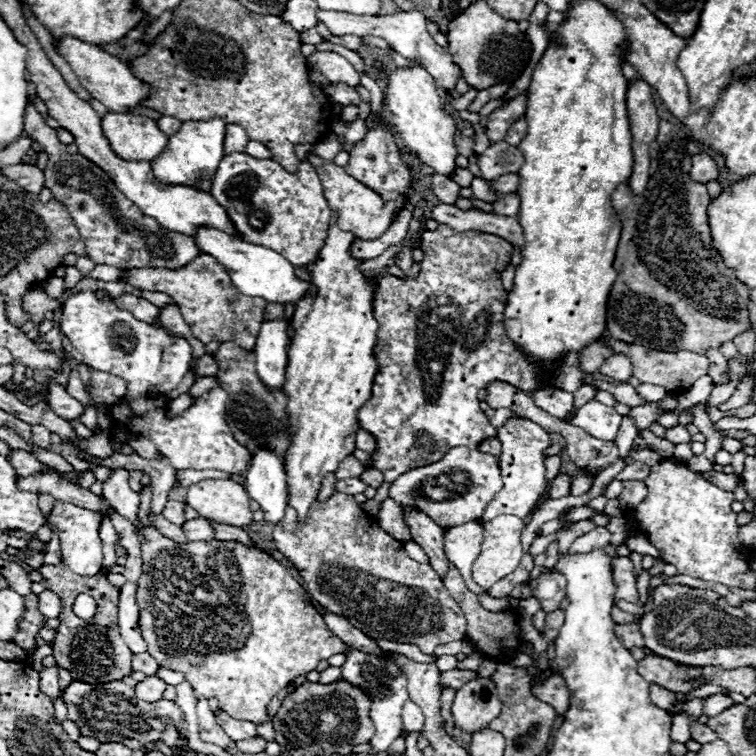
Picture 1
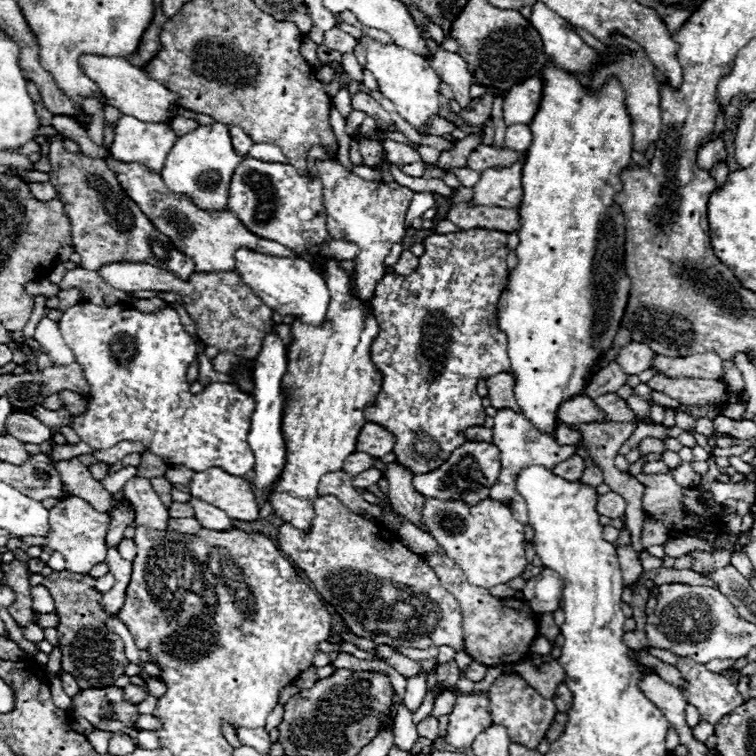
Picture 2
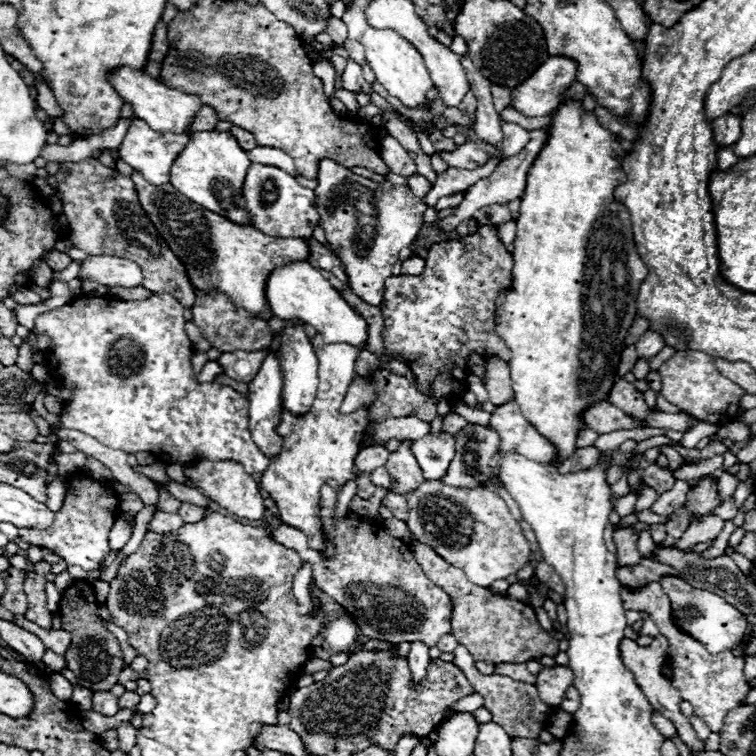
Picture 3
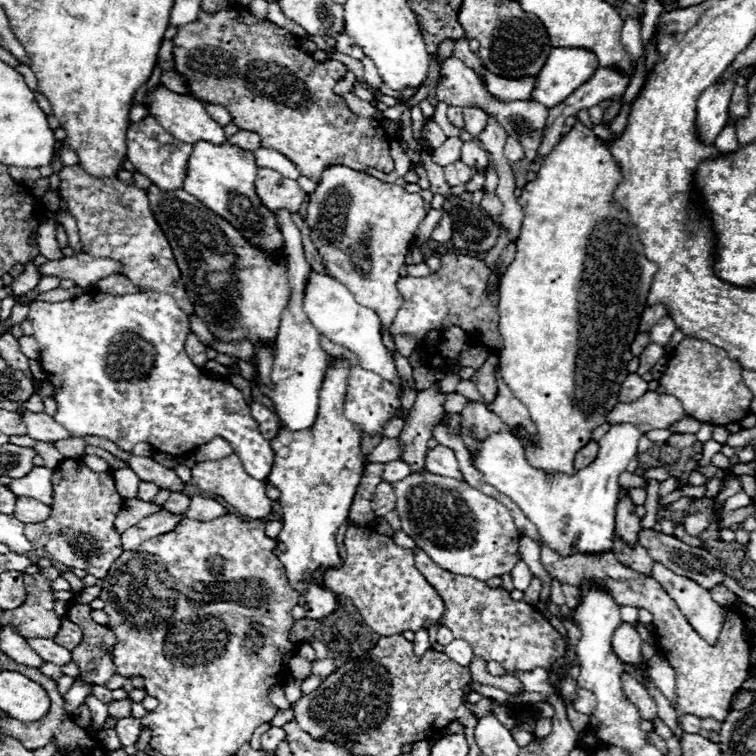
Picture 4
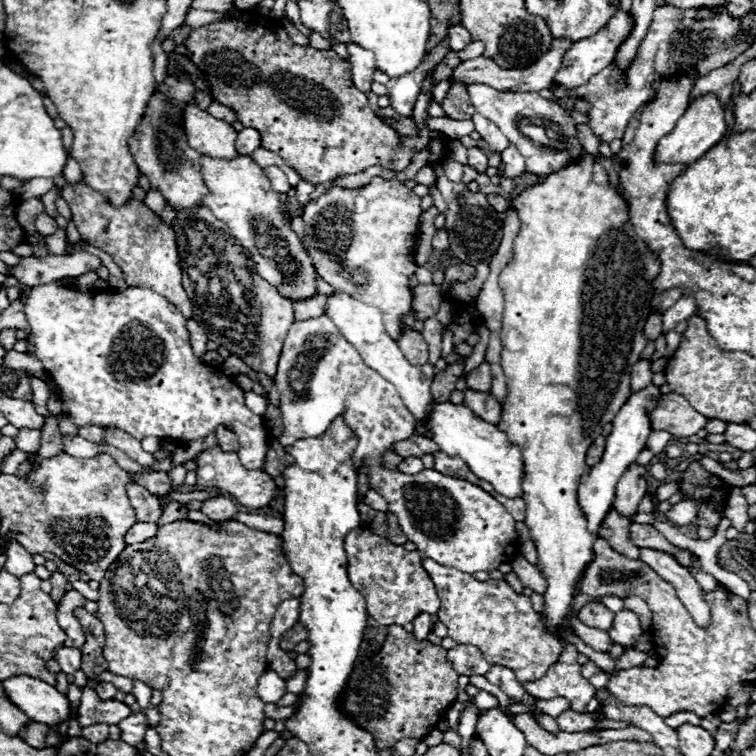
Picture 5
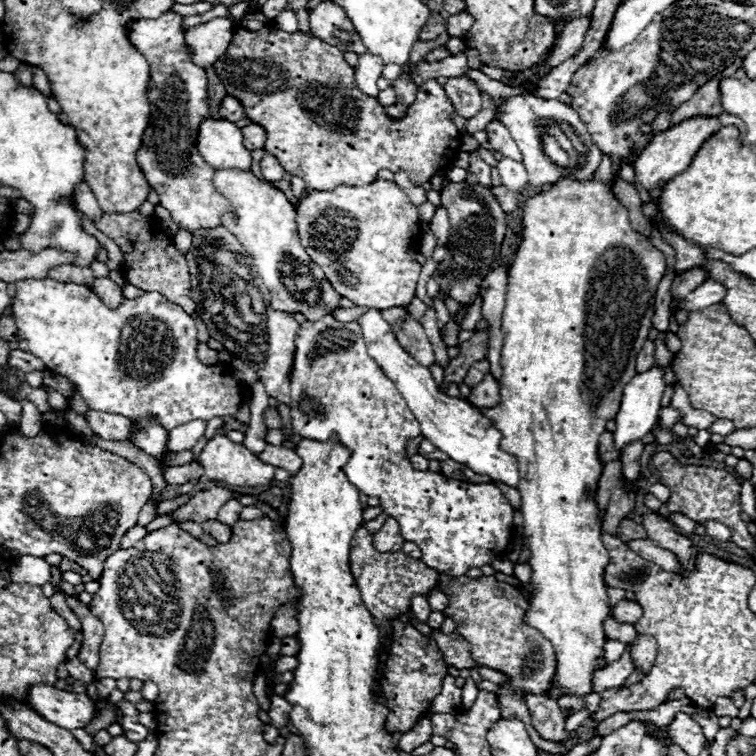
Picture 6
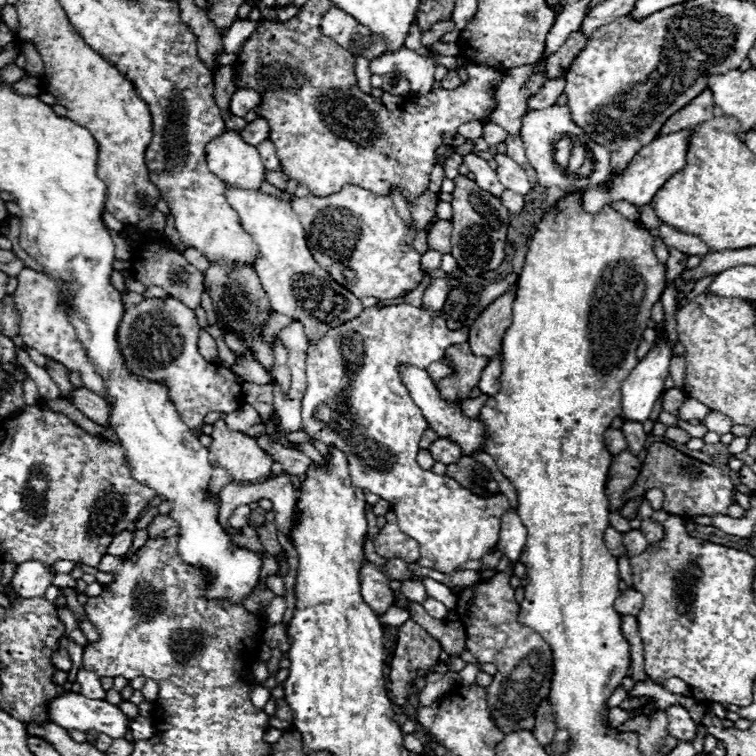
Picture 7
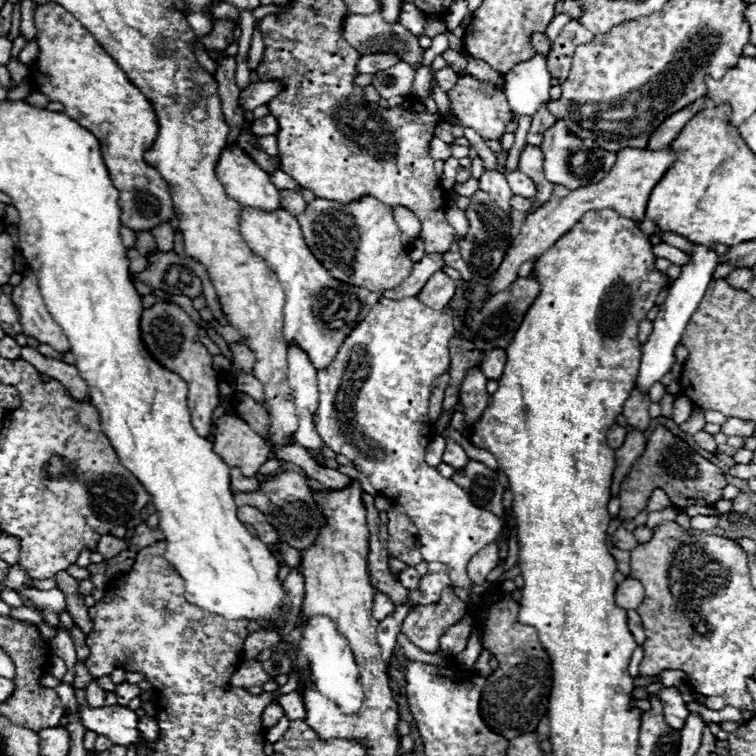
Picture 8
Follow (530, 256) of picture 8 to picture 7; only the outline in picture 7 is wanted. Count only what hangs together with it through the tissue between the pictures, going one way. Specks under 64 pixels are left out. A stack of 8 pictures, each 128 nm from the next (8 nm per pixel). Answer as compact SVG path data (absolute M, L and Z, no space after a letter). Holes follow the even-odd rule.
M694 128L690 130L682 130L678 134L666 134L666 136L658 136L654 138L654 142L650 142L650 146L644 146L634 160L630 162L630 166L626 168L626 172L622 176L612 174L612 190L606 192L604 188L596 186L590 190L584 190L584 210L586 212L600 212L606 204L612 204L616 200L626 200L638 208L642 208L644 204L648 204L656 192L670 180L672 174L680 172L686 166L686 152L690 146L690 136L692 136Z

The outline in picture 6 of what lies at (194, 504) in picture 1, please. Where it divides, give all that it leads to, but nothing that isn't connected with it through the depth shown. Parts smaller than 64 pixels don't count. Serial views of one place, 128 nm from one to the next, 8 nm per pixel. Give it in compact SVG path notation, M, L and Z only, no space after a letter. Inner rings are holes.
M216 434L204 446L198 462L204 468L204 476L202 476L204 482L212 480L212 482L222 482L222 484L228 484L228 486L240 488L240 490L260 490L260 488L268 488L274 480L274 468L272 466L262 464L260 458L256 458L248 448L228 440L224 434Z

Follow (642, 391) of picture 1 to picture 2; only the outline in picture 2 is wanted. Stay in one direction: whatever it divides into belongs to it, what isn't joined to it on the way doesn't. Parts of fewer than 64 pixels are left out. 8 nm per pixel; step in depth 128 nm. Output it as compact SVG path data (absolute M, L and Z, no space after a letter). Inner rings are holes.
M654 376L652 380L646 382L650 390L654 392L664 392L670 398L682 402L682 404L712 404L712 406L722 406L726 402L726 386L722 382L710 382L702 378L678 378L670 380L664 376Z

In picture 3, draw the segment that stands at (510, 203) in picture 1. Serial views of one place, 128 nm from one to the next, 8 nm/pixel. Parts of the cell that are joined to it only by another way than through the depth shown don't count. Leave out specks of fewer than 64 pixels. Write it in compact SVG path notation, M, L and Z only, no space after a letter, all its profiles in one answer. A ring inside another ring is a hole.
M532 130L530 132L530 142L526 144L526 150L522 150L522 154L516 154L514 158L506 158L502 160L496 170L488 176L488 178L482 178L478 182L474 182L474 186L470 186L464 194L464 200L452 210L452 214L444 220L436 220L436 226L442 226L444 230L454 230L460 222L468 220L476 210L480 210L482 206L490 206L490 202L502 202L502 204L508 204L516 198L522 198L524 194L524 186L526 186L526 176L528 176L528 168L532 166L534 158L538 156L540 148L544 146L546 142L546 130Z

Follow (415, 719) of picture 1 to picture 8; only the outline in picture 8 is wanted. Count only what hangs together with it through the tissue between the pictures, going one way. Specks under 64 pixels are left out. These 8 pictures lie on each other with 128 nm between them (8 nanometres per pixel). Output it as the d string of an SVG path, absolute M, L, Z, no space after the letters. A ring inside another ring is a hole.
M410 566L410 568L406 568L406 570L400 572L400 578L398 578L398 580L400 580L402 586L406 586L406 590L412 592L412 590L418 590L418 586L420 586L420 578L422 578L422 576Z

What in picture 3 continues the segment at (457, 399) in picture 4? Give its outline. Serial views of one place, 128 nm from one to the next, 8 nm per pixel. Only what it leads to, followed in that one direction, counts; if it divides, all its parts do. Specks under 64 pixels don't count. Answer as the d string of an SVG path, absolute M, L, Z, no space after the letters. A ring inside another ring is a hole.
M457 404L452 406L451 412L462 416L468 420L468 422L481 425L487 425L491 417L490 413L470 408L466 404Z

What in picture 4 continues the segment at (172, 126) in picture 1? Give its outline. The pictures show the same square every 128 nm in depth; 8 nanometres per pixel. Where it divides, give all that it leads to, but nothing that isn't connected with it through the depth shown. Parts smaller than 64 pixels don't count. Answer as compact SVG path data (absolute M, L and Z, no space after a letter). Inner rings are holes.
M206 104L206 110L208 110L208 114L210 114L210 118L214 118L214 122L218 122L220 126L226 126L226 124L230 124L230 114L226 112L226 108L224 106L220 106L220 104Z

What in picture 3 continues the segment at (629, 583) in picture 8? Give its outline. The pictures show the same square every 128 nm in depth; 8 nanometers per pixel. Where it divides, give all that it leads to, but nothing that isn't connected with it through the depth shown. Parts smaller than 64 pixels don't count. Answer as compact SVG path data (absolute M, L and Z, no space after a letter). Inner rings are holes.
M659 634L654 638L653 644L650 644L650 646L638 646L634 640L624 638L620 650L622 650L622 660L626 662L628 670L634 674L638 686L642 688L642 692L646 694L646 698L648 698L648 702L654 706L654 710L662 712L662 716L668 718L668 720L676 726L678 738L688 746L688 750L690 750L692 754L702 752L702 750L704 750L704 742L698 740L698 736L696 736L694 728L690 726L688 718L680 712L680 702L682 702L682 698L680 698L680 694L678 694L678 690L670 684L670 680L666 680L666 678L660 674L660 666L662 666L662 662L665 662L667 658L668 640Z

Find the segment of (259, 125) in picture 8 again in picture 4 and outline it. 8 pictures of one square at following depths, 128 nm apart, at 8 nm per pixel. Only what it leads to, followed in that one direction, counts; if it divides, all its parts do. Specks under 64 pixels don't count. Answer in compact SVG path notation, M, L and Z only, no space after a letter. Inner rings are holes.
M238 130L234 136L228 138L232 144L240 146L242 150L256 150L260 148L260 136L256 132L248 132L248 130Z

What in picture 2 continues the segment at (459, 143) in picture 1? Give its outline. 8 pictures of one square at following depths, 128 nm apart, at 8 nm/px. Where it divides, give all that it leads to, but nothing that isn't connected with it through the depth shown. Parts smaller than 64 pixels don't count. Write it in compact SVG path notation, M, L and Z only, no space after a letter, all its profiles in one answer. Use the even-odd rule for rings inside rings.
M434 116L432 120L430 120L430 134L436 134L436 136L452 136L452 132L454 132L454 124L452 122L448 122L448 120L444 120L444 118L440 118L440 116Z

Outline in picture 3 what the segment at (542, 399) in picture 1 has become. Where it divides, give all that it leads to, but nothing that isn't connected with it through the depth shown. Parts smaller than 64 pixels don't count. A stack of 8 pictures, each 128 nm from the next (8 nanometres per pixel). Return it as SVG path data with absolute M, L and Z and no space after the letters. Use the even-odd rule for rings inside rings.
M594 402L594 406L588 406L582 412L582 422L586 422L586 428L598 434L608 434L614 430L628 430L628 428L638 426L628 414L624 414L610 402Z

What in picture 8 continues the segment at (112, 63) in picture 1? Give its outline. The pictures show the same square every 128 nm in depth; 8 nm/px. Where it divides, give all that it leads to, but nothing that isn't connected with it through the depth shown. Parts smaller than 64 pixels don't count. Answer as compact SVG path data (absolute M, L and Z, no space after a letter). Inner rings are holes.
M228 144L218 158L218 180L228 196L242 206L254 206L260 210L276 210L278 188L270 182L270 176L242 150L238 144Z

